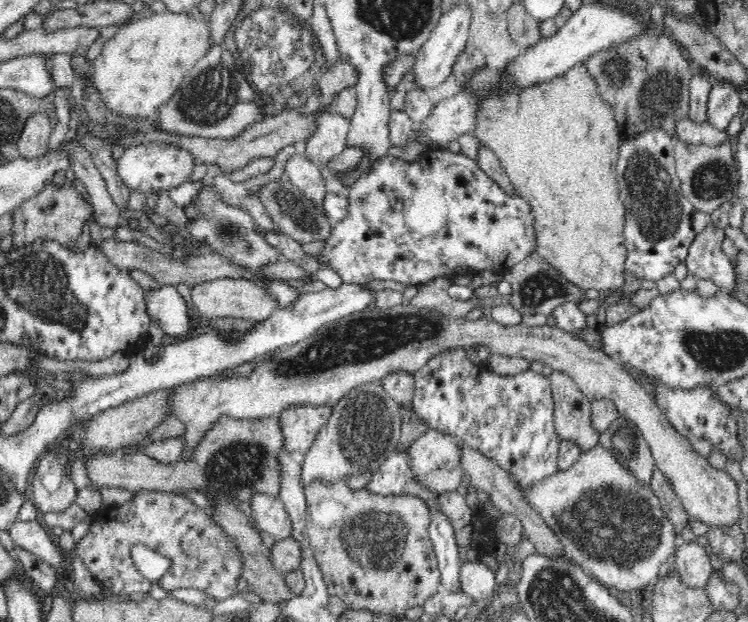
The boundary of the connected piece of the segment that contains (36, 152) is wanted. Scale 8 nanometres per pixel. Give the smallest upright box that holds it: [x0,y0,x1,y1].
[17,113,54,159]

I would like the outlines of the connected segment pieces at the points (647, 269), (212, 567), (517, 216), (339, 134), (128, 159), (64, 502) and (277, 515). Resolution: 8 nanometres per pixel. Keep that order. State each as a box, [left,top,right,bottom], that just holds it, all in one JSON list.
[[616,128,711,283],[72,491,242,603],[317,148,535,285],[305,110,350,167],[117,143,195,195],[32,451,77,512],[251,493,292,540]]

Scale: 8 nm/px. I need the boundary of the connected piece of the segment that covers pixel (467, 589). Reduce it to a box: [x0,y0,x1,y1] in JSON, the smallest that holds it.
[460,557,496,601]

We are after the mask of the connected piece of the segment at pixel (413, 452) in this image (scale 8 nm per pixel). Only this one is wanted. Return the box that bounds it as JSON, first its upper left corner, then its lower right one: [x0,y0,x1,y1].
[408,429,466,493]

